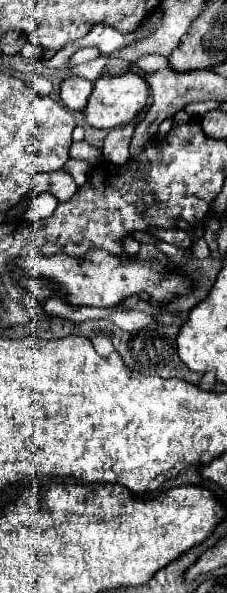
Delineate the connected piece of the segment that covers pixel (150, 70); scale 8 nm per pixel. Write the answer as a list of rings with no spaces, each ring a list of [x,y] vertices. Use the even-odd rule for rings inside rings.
[[[141,56],[137,62],[133,62],[137,68],[141,68],[147,74],[155,74],[159,70],[169,68],[169,60],[165,56]]]

